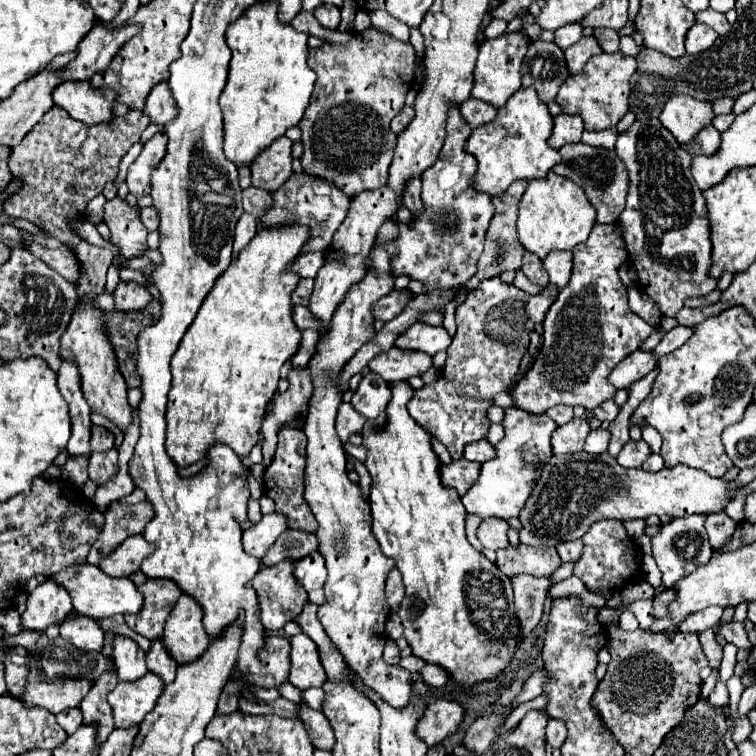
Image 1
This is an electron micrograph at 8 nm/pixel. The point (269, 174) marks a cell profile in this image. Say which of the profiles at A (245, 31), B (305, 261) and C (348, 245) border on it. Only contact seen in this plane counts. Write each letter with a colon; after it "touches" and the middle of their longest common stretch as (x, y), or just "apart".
A: touches (266, 148)
B: apart
C: apart

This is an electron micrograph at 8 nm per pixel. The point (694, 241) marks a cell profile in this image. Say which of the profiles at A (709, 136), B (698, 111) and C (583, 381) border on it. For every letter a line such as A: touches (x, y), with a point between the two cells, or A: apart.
A: touches (688, 151)
B: touches (670, 132)
C: touches (624, 242)

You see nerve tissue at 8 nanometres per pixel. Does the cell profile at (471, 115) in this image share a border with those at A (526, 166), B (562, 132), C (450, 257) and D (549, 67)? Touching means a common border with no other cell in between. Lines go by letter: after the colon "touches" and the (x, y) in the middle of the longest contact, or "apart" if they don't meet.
A: touches (487, 122)
B: apart
C: touches (464, 117)
D: apart

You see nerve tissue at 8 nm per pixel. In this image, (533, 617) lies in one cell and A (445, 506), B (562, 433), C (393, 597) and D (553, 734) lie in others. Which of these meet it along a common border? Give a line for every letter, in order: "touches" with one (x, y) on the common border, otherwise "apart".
A: touches (514, 609)
B: apart
C: apart
D: apart

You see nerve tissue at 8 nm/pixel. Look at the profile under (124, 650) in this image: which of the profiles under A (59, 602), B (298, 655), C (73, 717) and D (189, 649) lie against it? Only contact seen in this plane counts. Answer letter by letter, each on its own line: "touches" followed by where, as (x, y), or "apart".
A: apart
B: apart
C: apart
D: apart

